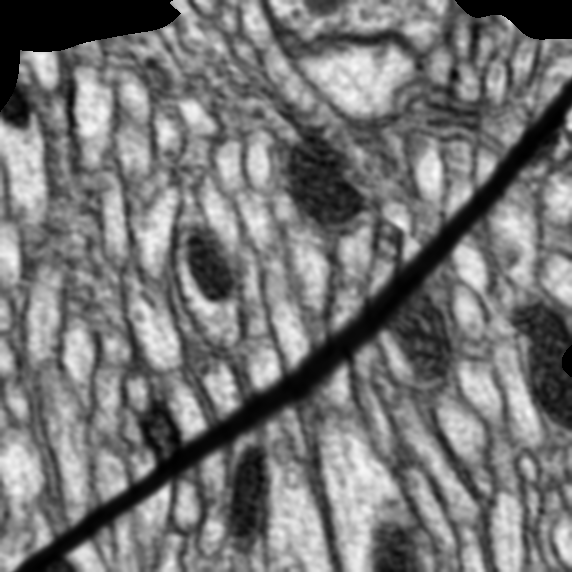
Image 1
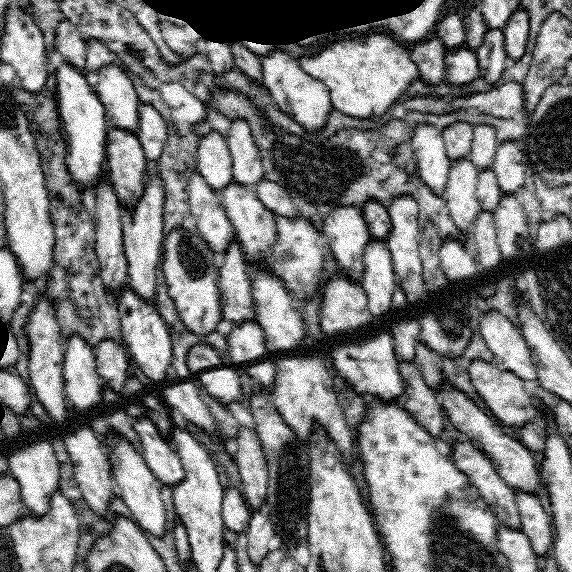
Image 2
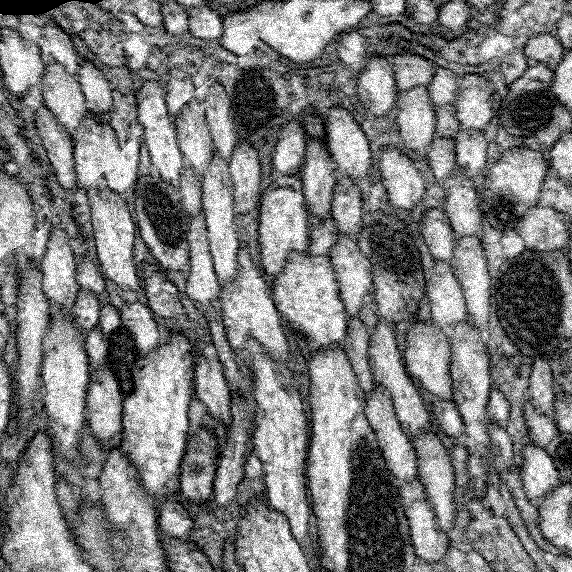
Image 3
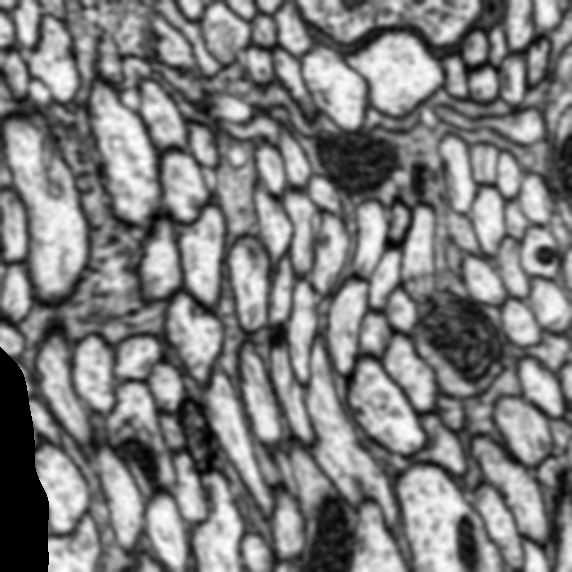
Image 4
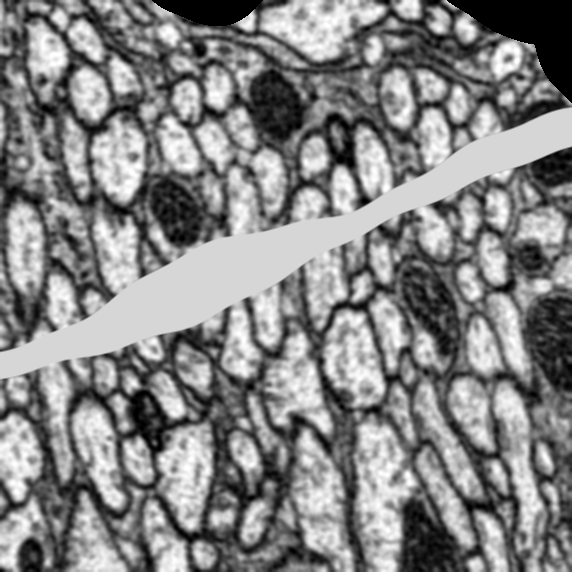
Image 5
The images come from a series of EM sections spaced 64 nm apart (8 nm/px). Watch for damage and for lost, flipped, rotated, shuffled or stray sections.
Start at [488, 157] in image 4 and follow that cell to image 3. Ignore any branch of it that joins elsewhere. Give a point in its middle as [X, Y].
[412, 69]

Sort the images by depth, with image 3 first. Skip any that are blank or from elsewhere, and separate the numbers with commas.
3, 5, 1, 2, 4

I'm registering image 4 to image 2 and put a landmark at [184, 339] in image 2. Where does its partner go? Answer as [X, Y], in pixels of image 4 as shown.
[235, 328]

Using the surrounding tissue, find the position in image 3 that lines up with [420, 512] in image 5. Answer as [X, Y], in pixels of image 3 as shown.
[367, 459]

